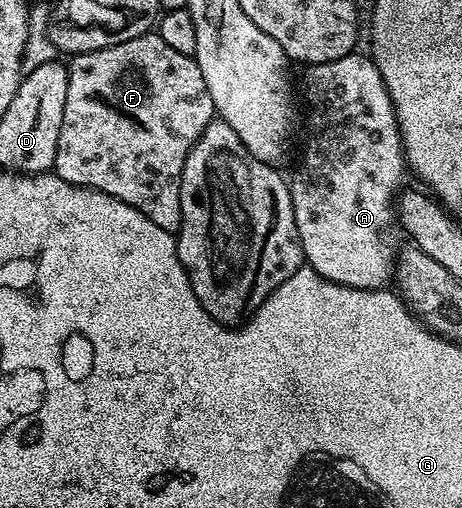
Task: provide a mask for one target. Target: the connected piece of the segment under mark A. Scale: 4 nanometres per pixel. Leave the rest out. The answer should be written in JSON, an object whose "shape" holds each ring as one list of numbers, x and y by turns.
{"shape":[[353,53,346,57,338,57,338,61,314,63,307,68,304,75,304,99,308,102,308,140,304,143,304,156,300,159,300,172,291,176,290,190,294,205,294,221,298,229,300,244,304,250,304,262,321,275,343,287,353,287,359,291,378,291,387,288,394,279,394,268,398,248,401,246,402,231,398,226,398,211,394,204,402,191,400,182,406,175,404,145,400,137,400,126,396,120,396,110,390,101,390,93,382,81,382,73,378,73,378,65,367,54]]}

